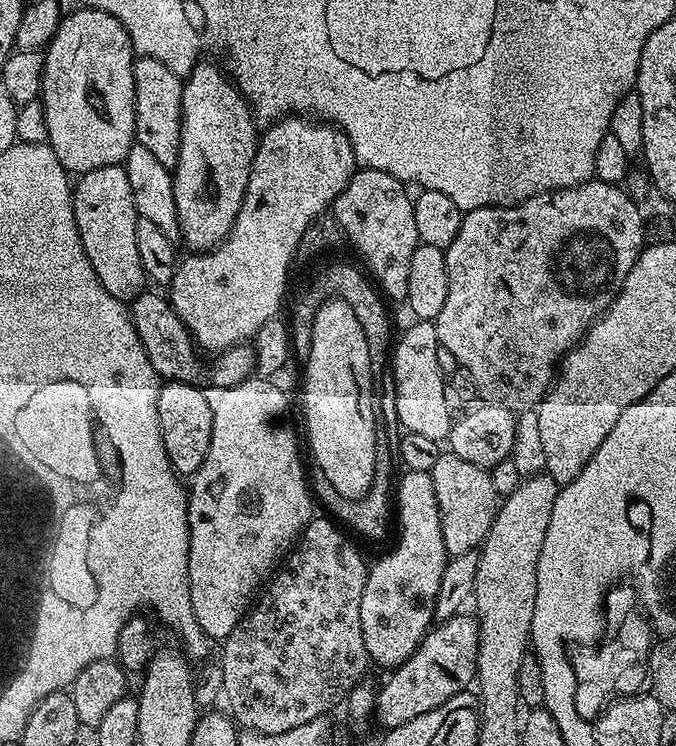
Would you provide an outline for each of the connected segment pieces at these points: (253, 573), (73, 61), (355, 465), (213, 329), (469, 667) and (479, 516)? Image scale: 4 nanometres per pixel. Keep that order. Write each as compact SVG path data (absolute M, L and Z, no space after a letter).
M249 378L243 380L238 386L223 389L217 396L220 397L215 397L212 405L210 450L200 469L196 471L195 476L191 477L187 494L188 529L190 530L190 606L194 606L194 618L198 626L202 626L209 640L222 642L228 637L230 630L238 626L238 622L253 603L254 597L265 587L269 577L277 571L278 565L285 559L286 554L293 551L294 545L299 541L300 533L308 525L309 520L313 519L312 500L314 504L314 496L310 491L309 477L304 477L304 464L300 461L300 448L296 445L296 436L292 433L291 426L284 421L288 416L288 400L276 382L268 378Z
M83 6L77 7L77 12L72 12L63 17L54 34L54 38L46 46L44 52L44 87L42 89L42 103L46 110L46 130L48 131L48 147L54 150L58 162L62 162L64 169L70 174L83 174L90 170L98 170L102 166L120 164L128 157L136 139L136 115L134 114L134 53L132 39L126 34L123 26L113 16L102 10L94 10Z
M327 299L317 307L310 320L312 345L308 348L308 365L304 368L304 420L308 423L308 444L320 467L319 475L338 490L341 498L359 498L370 490L376 473L376 412L372 409L372 371L369 346L354 310L345 300Z
M293 114L269 123L265 128L268 129L265 132L263 129L262 135L259 137L256 146L256 157L250 170L250 182L246 186L246 194L242 200L242 206L238 210L238 218L234 218L234 226L230 230L230 234L216 248L209 248L206 252L188 254L185 260L183 257L177 263L176 273L166 292L168 299L172 302L173 310L180 315L182 322L188 327L188 332L191 334L193 341L205 353L212 352L208 354L223 354L229 348L233 348L235 344L251 341L255 337L256 331L262 326L262 322L273 319L279 313L276 311L279 310L280 303L284 300L284 287L288 284L288 267L291 266L292 259L297 259L297 248L300 239L306 232L307 227L310 226L312 220L318 218L319 215L327 213L335 205L336 200L342 194L342 190L346 190L350 178L358 170L356 155L346 138L346 134L334 124L321 122L315 118L305 118L300 114Z
M464 615L451 616L429 630L410 659L387 673L388 681L379 685L374 711L374 720L381 724L381 729L402 726L402 722L410 722L473 687L477 679L480 625L473 617L471 620Z
M444 450L438 462L434 462L431 474L438 498L438 514L442 518L442 542L446 542L449 557L477 551L492 530L498 507L491 471L458 458L451 450Z

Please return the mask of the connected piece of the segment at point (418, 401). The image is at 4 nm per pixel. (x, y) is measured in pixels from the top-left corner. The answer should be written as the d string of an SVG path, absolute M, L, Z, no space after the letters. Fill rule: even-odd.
M416 320L405 330L399 333L394 347L390 352L390 384L396 387L396 420L401 424L404 432L423 434L426 438L447 441L454 423L454 415L448 409L448 396L444 393L444 372L440 369L442 349L440 339L436 333L436 325L431 320Z

